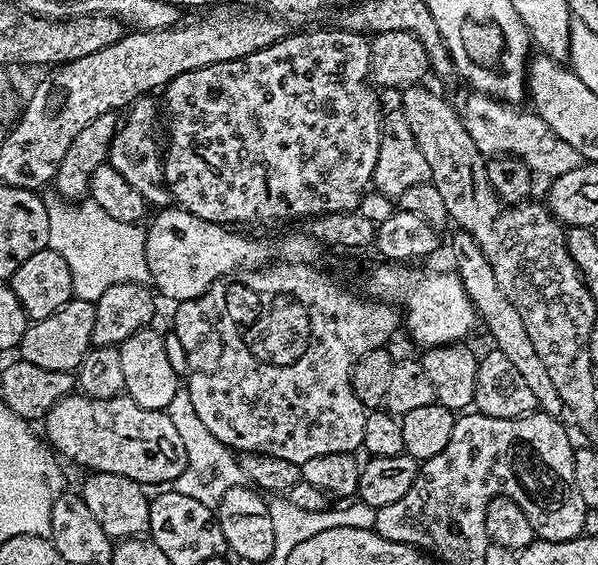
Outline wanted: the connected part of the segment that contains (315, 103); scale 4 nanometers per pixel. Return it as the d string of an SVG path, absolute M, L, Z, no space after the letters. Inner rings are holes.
M300 29L295 33L289 33L280 39L274 45L270 45L266 49L258 49L254 53L250 53L246 57L238 57L234 61L222 61L218 65L206 65L202 69L194 69L190 73L182 73L178 77L174 77L174 81L170 81L167 87L163 88L164 103L168 106L168 148L165 146L162 151L162 162L164 164L164 181L170 192L171 198L175 200L179 207L184 211L194 213L194 217L202 217L208 219L212 223L222 223L225 225L240 225L236 223L252 223L255 219L301 219L307 220L314 215L325 215L326 213L338 213L339 211L354 211L363 204L366 192L369 190L372 174L374 173L374 165L378 161L378 141L380 140L380 121L382 118L382 110L376 104L377 88L374 86L372 78L372 45L369 36L361 35L358 31L341 31L339 29L331 29L332 31L304 31L308 29ZM200 91L208 91L208 99L200 100Z

